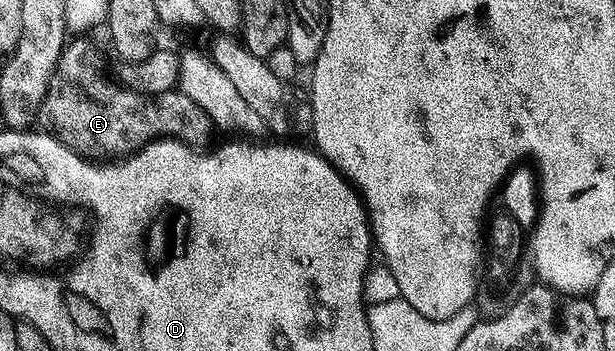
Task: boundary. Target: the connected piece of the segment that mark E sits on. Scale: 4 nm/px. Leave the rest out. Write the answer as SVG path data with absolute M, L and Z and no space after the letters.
M81 39L73 40L61 52L47 95L37 112L37 121L44 132L86 159L113 159L128 154L131 147L158 139L184 141L194 147L208 146L205 144L209 136L215 133L214 123L198 103L180 91L146 97L144 93L132 93L112 80L105 81L100 67L89 58L88 47Z

